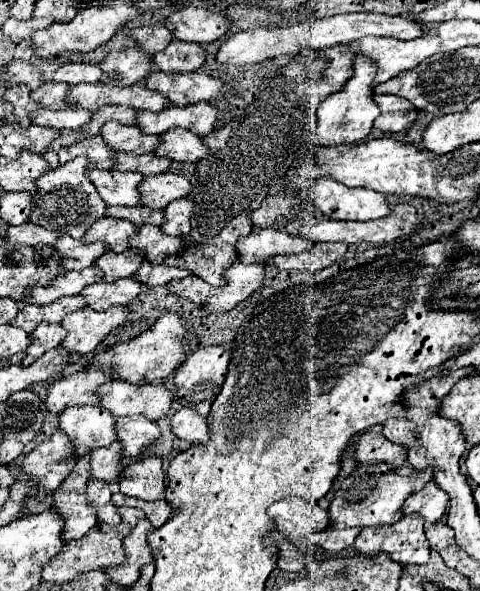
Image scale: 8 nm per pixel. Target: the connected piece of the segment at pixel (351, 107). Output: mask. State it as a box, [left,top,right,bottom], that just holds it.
[308,57,380,147]

